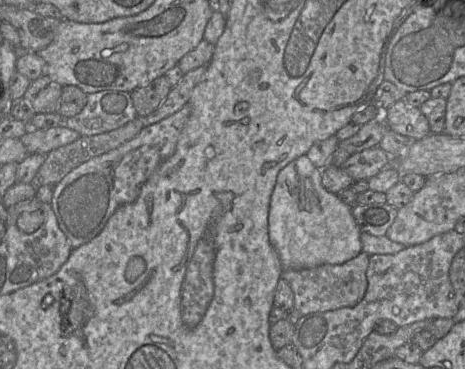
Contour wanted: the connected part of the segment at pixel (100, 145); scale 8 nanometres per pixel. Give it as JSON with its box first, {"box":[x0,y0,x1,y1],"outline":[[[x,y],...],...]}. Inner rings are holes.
{"box":[30,116,144,189],"outline":[[[137,116],[125,125],[106,133],[80,136],[72,143],[50,151],[30,184],[35,189],[43,185],[54,186],[82,163],[134,138],[144,128],[141,118]]]}

